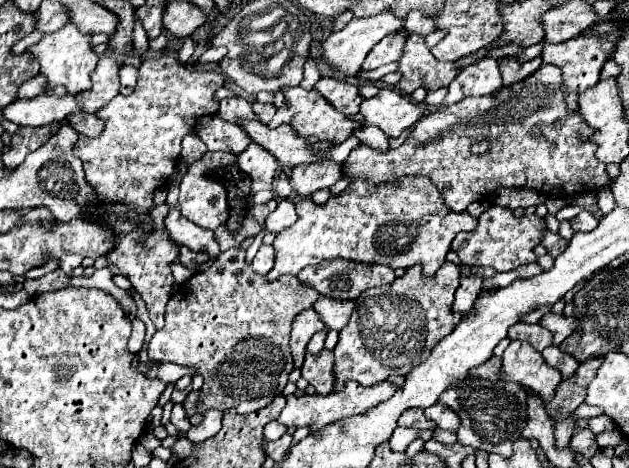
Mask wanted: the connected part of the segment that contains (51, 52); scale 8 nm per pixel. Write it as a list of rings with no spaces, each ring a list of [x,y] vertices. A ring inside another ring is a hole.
[[[69,22],[65,28],[53,34],[45,34],[35,46],[29,48],[29,52],[39,58],[41,72],[47,76],[49,84],[45,92],[49,92],[55,86],[65,86],[69,92],[75,92],[75,94],[91,88],[91,72],[97,68],[99,56],[93,50],[91,34],[79,32],[79,28],[73,26],[73,22]]]

